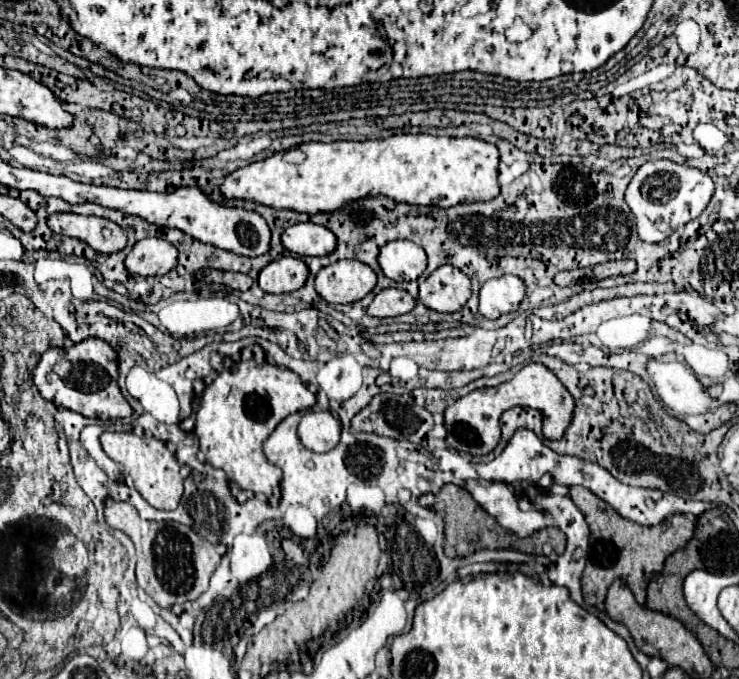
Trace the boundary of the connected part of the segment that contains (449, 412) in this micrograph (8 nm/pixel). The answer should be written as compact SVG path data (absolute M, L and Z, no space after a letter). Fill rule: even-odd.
M530 363L522 367L510 381L498 387L476 389L466 397L460 397L456 403L452 403L444 413L444 425L448 429L446 445L456 451L472 455L490 453L501 439L500 415L508 411L510 405L540 407L542 431L546 439L560 439L564 435L566 427L572 421L572 409L574 409L572 395L564 389L564 385L560 385L556 375L540 363Z

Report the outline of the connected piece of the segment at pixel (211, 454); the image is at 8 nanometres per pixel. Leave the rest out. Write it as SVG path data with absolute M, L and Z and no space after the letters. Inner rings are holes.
M254 359L242 361L236 369L222 371L202 395L196 415L194 433L200 439L200 449L212 467L220 467L236 481L240 489L270 495L280 483L282 471L264 461L262 443L274 427L296 411L314 407L314 393L290 369L280 369L270 363L256 363Z

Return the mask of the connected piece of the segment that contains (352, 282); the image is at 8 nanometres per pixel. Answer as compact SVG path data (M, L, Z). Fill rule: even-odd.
M340 259L320 269L314 285L328 303L352 303L374 289L376 273L356 259Z

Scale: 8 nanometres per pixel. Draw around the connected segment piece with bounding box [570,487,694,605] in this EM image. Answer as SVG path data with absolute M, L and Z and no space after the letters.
M570 487L570 499L576 503L576 507L584 513L588 525L590 525L590 551L588 551L588 565L582 575L582 591L584 601L588 605L600 605L604 603L606 589L614 579L624 579L634 593L636 601L644 605L646 601L646 585L648 581L662 571L664 559L684 547L688 539L694 533L694 521L688 521L684 515L672 515L664 519L656 527L644 527L634 521L628 521L620 517L608 503L600 501L592 491L584 487Z

